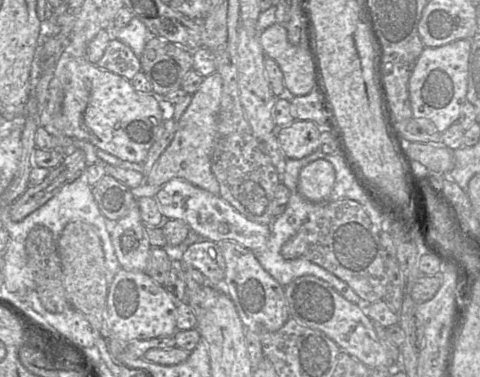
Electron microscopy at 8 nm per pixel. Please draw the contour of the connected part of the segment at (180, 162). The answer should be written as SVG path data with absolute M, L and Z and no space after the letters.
M215 72L204 78L199 90L177 124L173 140L146 177L151 186L162 187L172 179L184 179L195 186L219 196L220 186L211 170L211 159L217 138L217 121L221 104L223 80Z

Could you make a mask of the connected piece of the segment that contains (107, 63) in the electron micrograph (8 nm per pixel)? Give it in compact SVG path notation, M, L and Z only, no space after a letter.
M112 39L97 66L131 80L141 71L141 61L133 50L117 39Z

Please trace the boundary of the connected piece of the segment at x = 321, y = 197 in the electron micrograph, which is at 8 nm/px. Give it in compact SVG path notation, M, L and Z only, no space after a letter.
M324 159L315 160L304 166L298 177L298 191L313 203L328 203L335 183L333 165Z

